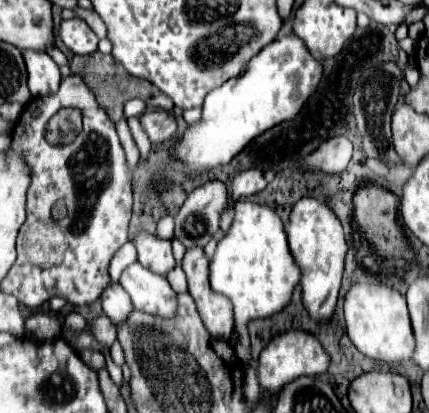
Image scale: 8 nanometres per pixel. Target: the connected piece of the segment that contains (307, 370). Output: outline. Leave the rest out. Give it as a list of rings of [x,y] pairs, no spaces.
[[[290,330],[290,332],[284,332],[284,334],[272,338],[270,344],[262,350],[260,360],[258,360],[258,380],[260,380],[262,388],[270,390],[276,396],[278,388],[282,388],[282,384],[288,384],[290,380],[294,380],[298,376],[318,376],[318,374],[326,372],[328,366],[330,366],[330,356],[322,348],[322,344],[316,336],[312,336],[310,332],[304,332],[304,330]]]

